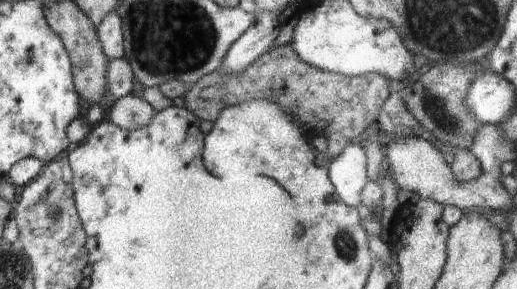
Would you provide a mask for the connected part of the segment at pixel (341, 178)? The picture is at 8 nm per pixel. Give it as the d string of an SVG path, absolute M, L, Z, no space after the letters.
M348 143L338 157L330 160L327 169L334 194L345 205L356 208L361 203L361 194L369 180L367 158L360 144Z

